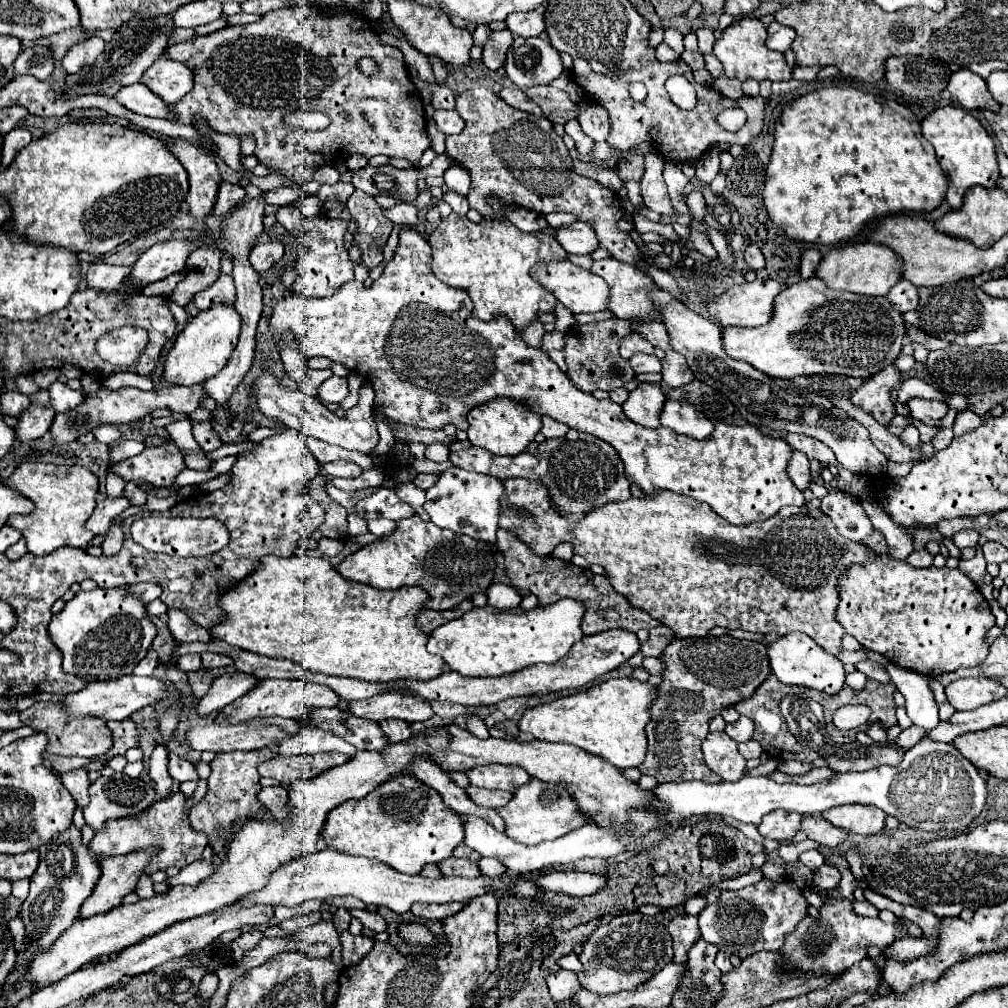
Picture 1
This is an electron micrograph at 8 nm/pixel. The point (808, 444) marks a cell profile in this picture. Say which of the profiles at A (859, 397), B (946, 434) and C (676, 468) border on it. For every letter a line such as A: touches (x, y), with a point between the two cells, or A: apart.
A: apart
B: apart
C: touches (789, 445)

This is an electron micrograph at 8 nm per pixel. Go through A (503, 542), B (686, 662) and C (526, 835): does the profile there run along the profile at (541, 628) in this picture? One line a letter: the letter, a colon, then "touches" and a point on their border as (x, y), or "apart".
A: touches (575, 600)
B: apart
C: apart

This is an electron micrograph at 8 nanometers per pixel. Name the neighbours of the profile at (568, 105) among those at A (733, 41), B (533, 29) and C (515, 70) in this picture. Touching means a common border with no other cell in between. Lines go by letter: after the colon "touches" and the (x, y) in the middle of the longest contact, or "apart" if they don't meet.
A: apart
B: apart
C: touches (536, 84)

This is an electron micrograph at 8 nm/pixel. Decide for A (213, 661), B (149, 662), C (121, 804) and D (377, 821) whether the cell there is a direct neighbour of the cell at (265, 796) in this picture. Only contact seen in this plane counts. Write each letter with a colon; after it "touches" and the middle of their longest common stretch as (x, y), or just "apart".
A: apart
B: apart
C: apart
D: apart

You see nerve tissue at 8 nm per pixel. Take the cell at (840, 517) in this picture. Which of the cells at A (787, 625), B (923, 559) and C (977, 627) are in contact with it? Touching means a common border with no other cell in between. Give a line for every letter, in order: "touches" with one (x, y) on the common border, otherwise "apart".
A: touches (837, 527)
B: apart
C: touches (869, 537)

